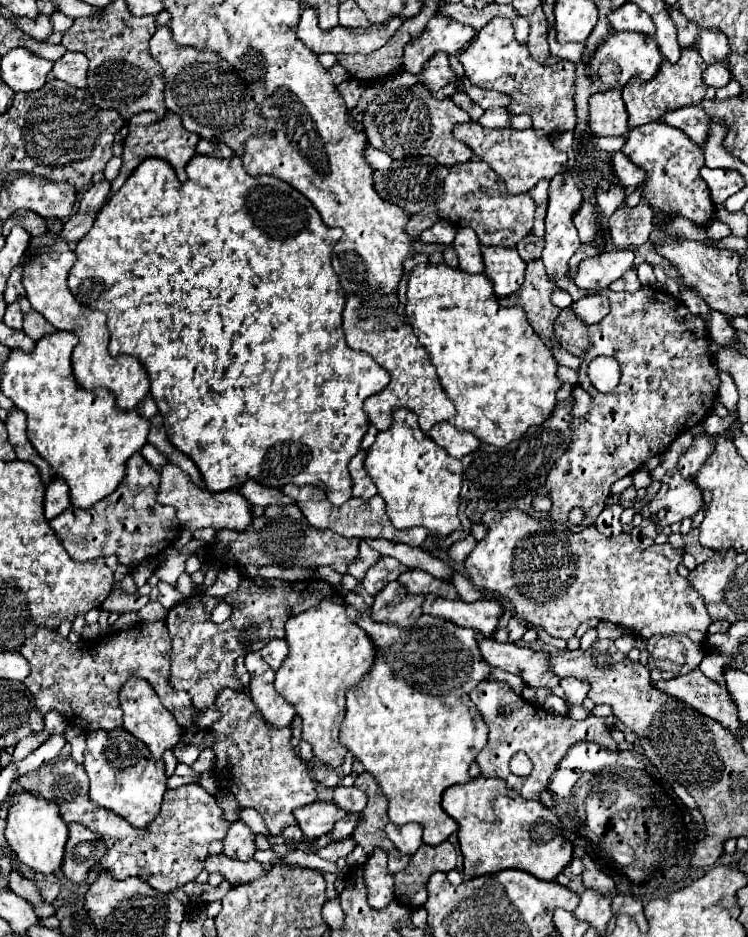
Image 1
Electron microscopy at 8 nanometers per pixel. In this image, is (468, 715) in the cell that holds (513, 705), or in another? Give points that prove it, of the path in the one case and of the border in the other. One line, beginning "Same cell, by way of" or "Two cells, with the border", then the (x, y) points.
Two cells, with the border (476, 762), (479, 752), (487, 745), (488, 728), (485, 722), (483, 722), (483, 717), (471, 702), (469, 694), (481, 682), (489, 679)

